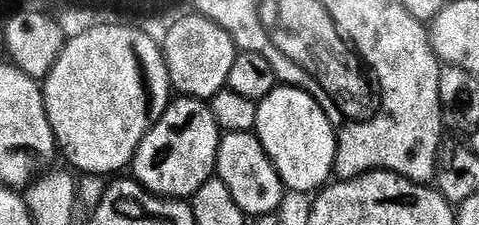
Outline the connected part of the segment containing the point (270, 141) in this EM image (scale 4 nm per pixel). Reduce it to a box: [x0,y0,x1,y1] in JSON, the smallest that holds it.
[254,87,338,194]

